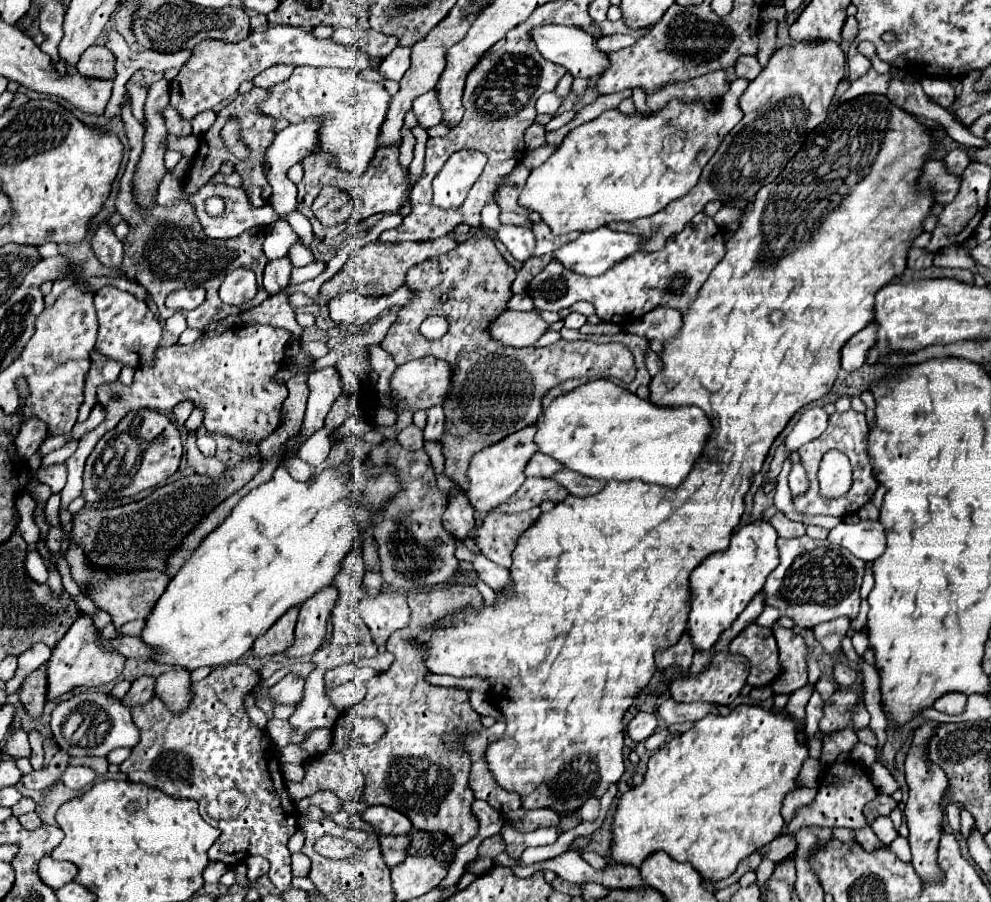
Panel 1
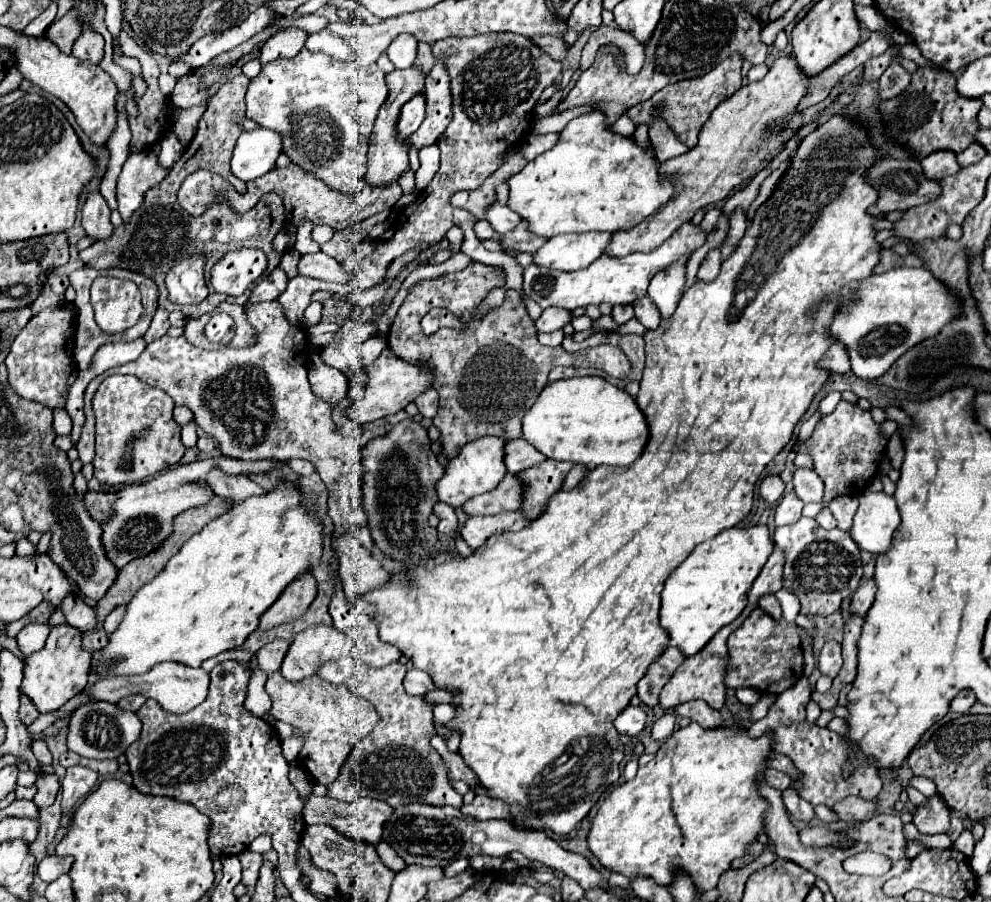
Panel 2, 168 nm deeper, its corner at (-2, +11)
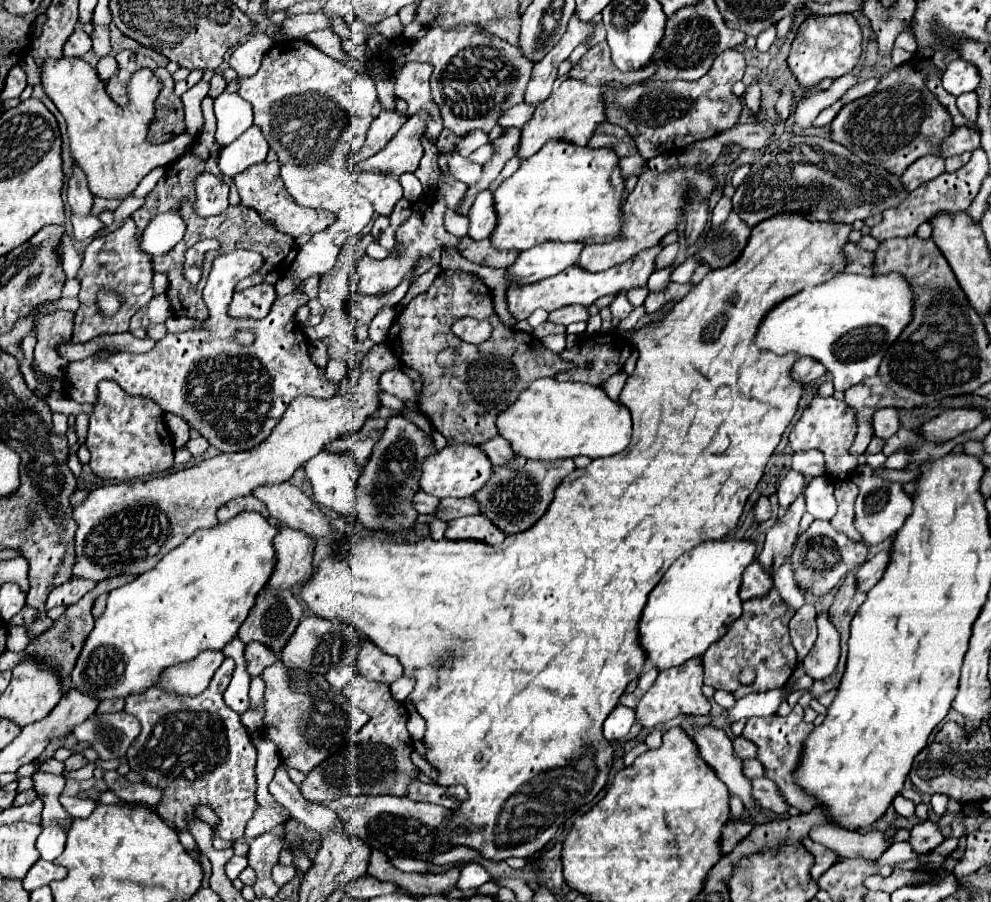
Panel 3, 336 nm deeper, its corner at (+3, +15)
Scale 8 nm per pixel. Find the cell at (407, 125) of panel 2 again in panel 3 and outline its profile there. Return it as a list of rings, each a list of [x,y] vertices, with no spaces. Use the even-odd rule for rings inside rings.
[[[382,110],[370,126],[364,146],[356,152],[356,156],[352,154],[352,160],[360,162],[360,160],[366,160],[366,158],[378,154],[386,146],[386,142],[390,142],[390,138],[394,138],[398,128],[402,128],[406,118],[408,118],[408,114],[400,114],[398,110]]]

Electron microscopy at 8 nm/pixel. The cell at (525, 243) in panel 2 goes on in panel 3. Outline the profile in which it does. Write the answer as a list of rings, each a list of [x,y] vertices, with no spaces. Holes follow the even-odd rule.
[[[488,238],[474,242],[470,248],[462,252],[462,256],[470,262],[492,268],[510,268],[510,264],[514,264],[514,260],[518,258],[516,252],[498,252],[498,248],[494,248]]]

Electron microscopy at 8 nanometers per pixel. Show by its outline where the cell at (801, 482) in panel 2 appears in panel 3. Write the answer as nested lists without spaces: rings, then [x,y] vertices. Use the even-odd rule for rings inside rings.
[[[816,476],[806,484],[806,510],[814,518],[830,520],[836,514],[836,500],[834,500],[834,484],[824,478]]]

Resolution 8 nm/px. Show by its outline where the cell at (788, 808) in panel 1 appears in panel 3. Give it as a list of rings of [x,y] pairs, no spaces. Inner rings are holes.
[[[746,760],[744,762],[744,774],[748,778],[758,778],[758,776],[766,776],[766,770],[762,768],[762,764],[758,760]]]

